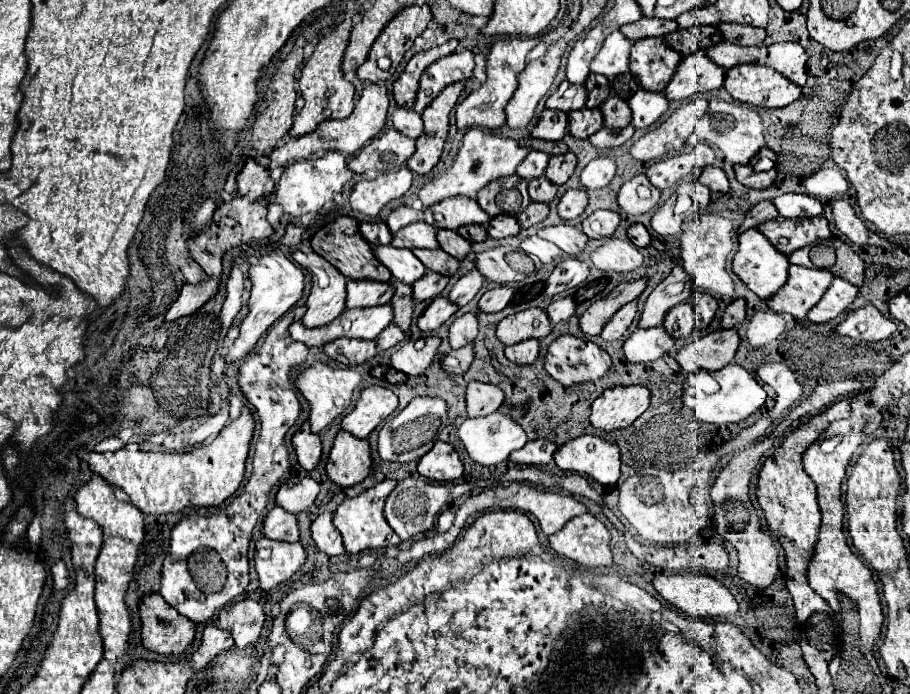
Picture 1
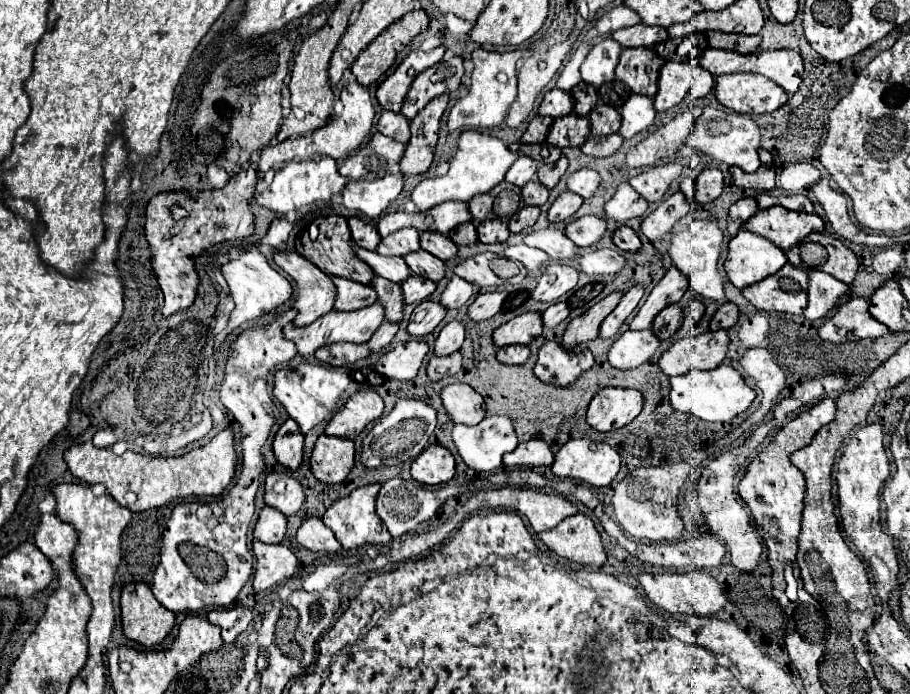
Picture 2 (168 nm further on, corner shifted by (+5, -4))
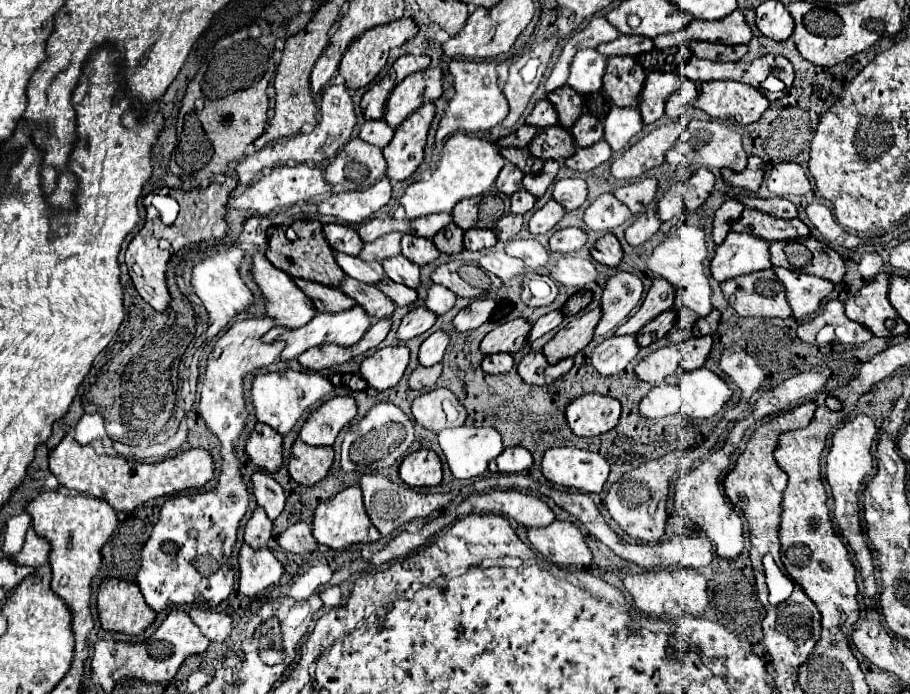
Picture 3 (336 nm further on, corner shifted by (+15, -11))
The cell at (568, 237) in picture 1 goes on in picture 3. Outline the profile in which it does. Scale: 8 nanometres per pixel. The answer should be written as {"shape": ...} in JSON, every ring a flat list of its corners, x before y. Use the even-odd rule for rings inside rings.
{"shape":[[512,239,506,243,506,253,522,259,532,269,546,267,550,261,548,249,536,239]]}

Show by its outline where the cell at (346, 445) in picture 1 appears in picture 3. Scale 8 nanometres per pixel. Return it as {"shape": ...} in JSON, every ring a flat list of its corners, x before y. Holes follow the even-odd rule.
{"shape":[[300,439,292,445,288,471,294,481,300,485,316,485,322,481,334,463,334,449,332,447,312,447]]}

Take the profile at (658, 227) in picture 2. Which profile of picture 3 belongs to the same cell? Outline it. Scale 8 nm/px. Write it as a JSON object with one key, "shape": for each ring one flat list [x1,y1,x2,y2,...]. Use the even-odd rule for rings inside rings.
{"shape":[[646,209,628,229,626,229,626,241,630,245,642,245,644,241,648,241,658,229,660,229,662,221,656,213,656,209]]}

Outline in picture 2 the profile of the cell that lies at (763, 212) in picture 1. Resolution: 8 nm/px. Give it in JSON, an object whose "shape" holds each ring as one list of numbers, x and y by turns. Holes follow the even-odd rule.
{"shape":[[740,198,736,204,730,206,728,210,728,232,730,236,736,236,740,226,758,212,758,204,754,198]]}

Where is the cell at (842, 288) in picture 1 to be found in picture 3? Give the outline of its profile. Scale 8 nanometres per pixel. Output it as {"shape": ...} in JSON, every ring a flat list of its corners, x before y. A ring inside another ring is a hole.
{"shape":[[774,267,774,273,780,277,780,281,786,287,786,299,792,307,792,317,796,321,816,313,820,307,820,301,828,297,834,289,830,281,822,277,806,275,804,271]]}

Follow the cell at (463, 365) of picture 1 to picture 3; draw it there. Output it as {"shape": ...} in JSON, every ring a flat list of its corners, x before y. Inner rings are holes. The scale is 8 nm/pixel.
{"shape":[[436,363,432,367,422,367,418,365,412,375,410,375,410,389,422,389,422,387,430,387,438,381,438,377,442,375,442,363]]}

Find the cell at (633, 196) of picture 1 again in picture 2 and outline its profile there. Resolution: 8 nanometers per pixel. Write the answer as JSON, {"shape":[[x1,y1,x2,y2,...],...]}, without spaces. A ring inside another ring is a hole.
{"shape":[[620,184,616,194,604,204,604,212,608,214,610,220,616,222,626,222,630,218,640,218,648,210,648,202,628,184]]}

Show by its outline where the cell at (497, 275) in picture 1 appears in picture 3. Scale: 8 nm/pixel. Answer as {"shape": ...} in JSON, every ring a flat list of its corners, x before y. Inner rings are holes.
{"shape":[[446,263,446,265,438,265,438,269,432,273,432,281,438,285,448,287,450,291,454,291,458,297,468,297,468,299,476,299,480,295,478,289,474,289,472,285,468,285,454,269,454,265]]}

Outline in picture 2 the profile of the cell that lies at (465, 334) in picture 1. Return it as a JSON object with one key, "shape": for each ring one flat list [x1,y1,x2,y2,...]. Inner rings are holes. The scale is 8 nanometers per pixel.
{"shape":[[450,322,440,330,440,334,438,334,436,342,434,342,434,354,436,356,446,356,446,354,450,356,452,352,460,350,462,342,464,342,462,322]]}

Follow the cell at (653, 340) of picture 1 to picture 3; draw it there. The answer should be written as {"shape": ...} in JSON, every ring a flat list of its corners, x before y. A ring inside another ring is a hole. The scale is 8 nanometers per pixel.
{"shape":[[608,337,592,353,592,365,600,375,616,375,638,355,636,337]]}

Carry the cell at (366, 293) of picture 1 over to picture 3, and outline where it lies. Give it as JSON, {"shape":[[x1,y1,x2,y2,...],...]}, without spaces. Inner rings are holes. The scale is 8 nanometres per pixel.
{"shape":[[296,279,296,283,300,283,302,291,306,291,306,295,316,305,316,311,320,311,320,313,324,313,324,311,326,313,340,313,340,311,346,311,346,309,356,305,356,301,352,301,340,289,324,287,320,283,306,281,306,279]]}

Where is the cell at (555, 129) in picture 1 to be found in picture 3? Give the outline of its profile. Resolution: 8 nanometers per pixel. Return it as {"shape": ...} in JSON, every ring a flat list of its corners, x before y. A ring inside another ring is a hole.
{"shape":[[522,125,522,127,518,127,518,131,514,133,514,135,510,135,512,137,512,147,526,147,532,139,534,139,534,135,538,133,538,129,536,127,532,127,532,125]]}

